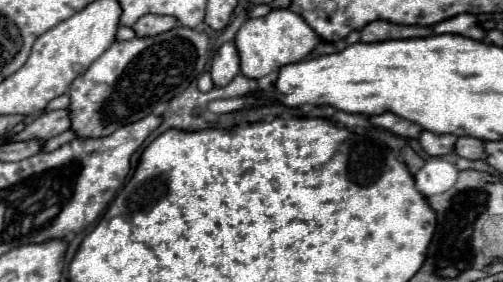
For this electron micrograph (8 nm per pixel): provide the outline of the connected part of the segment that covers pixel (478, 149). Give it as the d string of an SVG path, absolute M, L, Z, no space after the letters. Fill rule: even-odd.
M460 137L456 143L456 153L464 159L486 159L486 151L484 151L484 141L476 139L476 137Z

